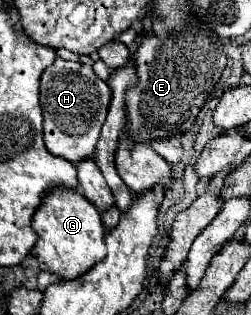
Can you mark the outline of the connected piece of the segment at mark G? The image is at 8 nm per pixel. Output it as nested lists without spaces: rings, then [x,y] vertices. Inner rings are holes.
[[[60,185],[52,187],[44,195],[40,207],[34,213],[32,229],[38,233],[34,251],[38,255],[40,269],[56,273],[62,279],[76,279],[86,269],[90,269],[92,265],[96,265],[106,257],[106,245],[104,245],[106,227],[102,225],[100,211],[76,189],[70,187],[62,189]]]

